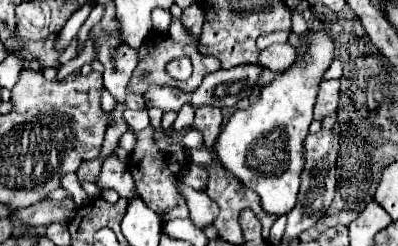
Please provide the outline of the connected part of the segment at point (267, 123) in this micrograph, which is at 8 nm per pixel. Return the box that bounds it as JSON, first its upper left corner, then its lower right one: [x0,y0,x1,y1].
[213,29,335,217]

